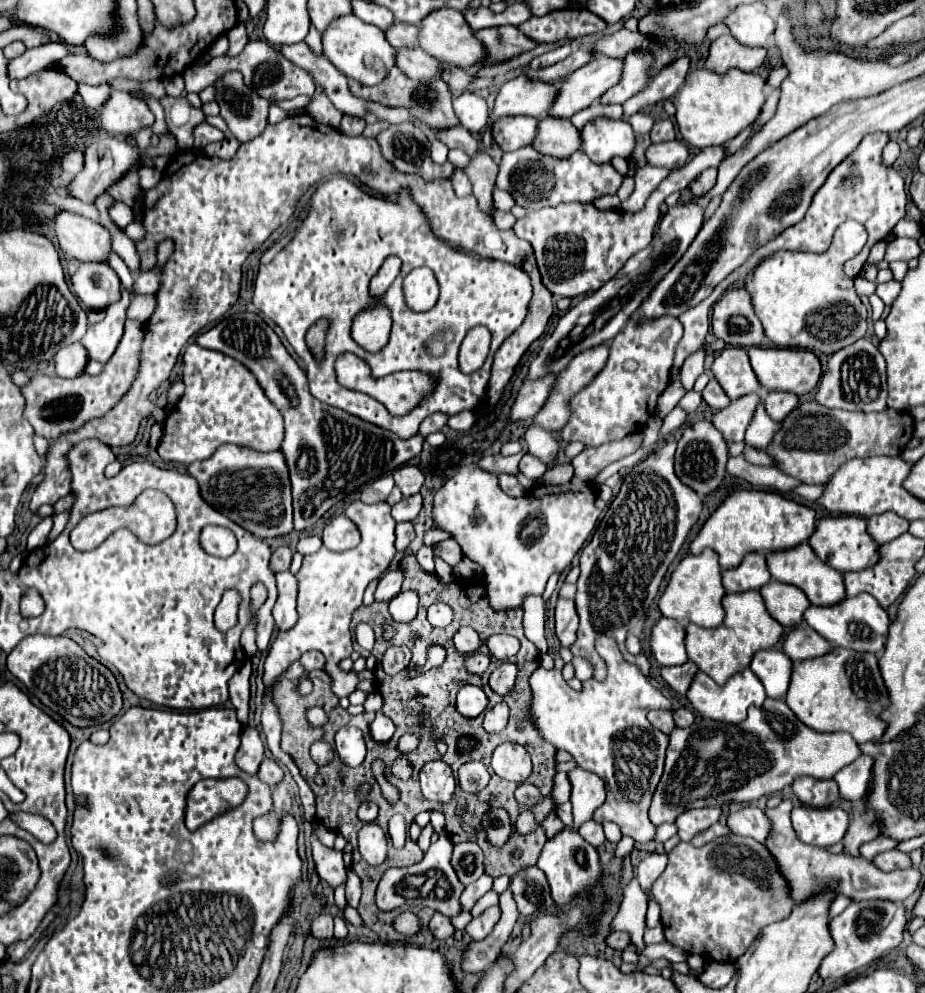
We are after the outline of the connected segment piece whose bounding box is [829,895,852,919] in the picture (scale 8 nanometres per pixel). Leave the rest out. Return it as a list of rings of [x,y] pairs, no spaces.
[[[839,895],[831,904],[830,910],[829,910],[829,918],[832,919],[835,916],[841,914],[849,904],[851,904],[852,900],[843,896]]]

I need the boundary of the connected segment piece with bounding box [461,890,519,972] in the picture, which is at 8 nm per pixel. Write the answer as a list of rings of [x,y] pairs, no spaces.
[[[505,890],[499,896],[499,906],[501,906],[501,918],[495,924],[493,932],[479,942],[475,942],[475,940],[469,942],[467,948],[463,950],[463,960],[461,960],[463,972],[483,972],[483,970],[487,970],[489,964],[493,964],[495,958],[501,954],[505,942],[509,940],[509,936],[513,932],[513,926],[519,918],[517,904],[515,904],[509,890]]]

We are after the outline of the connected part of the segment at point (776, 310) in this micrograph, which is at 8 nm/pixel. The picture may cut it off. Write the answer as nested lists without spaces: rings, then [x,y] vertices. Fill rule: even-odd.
[[[849,220],[837,228],[827,252],[777,252],[765,258],[747,276],[745,288],[753,298],[765,336],[775,346],[801,348],[829,356],[867,334],[867,310],[855,292],[853,280],[845,278],[843,272],[843,264],[853,258],[865,242],[865,228]]]

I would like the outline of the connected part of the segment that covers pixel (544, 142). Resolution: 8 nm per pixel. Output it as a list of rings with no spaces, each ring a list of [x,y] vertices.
[[[543,118],[533,148],[553,158],[567,158],[581,150],[581,132],[565,118]]]

